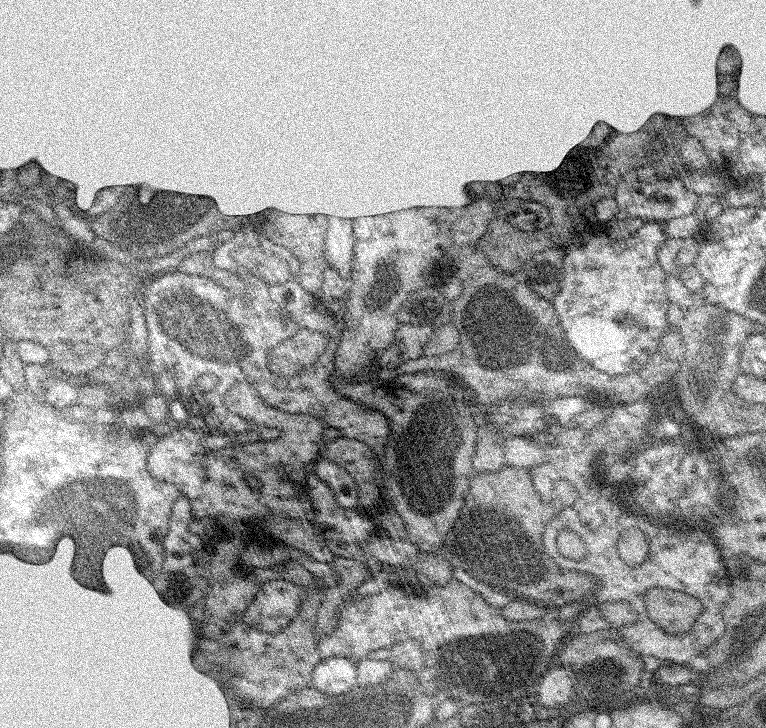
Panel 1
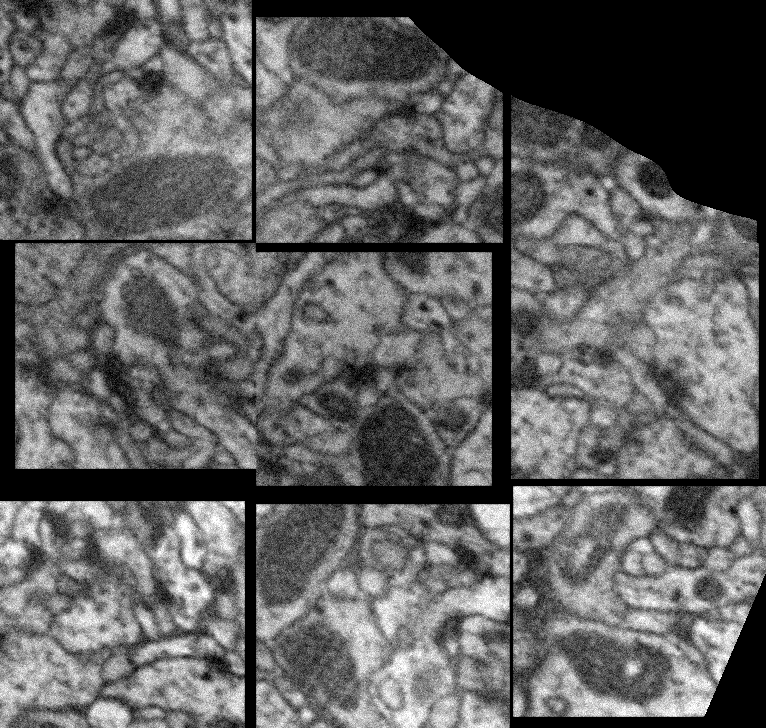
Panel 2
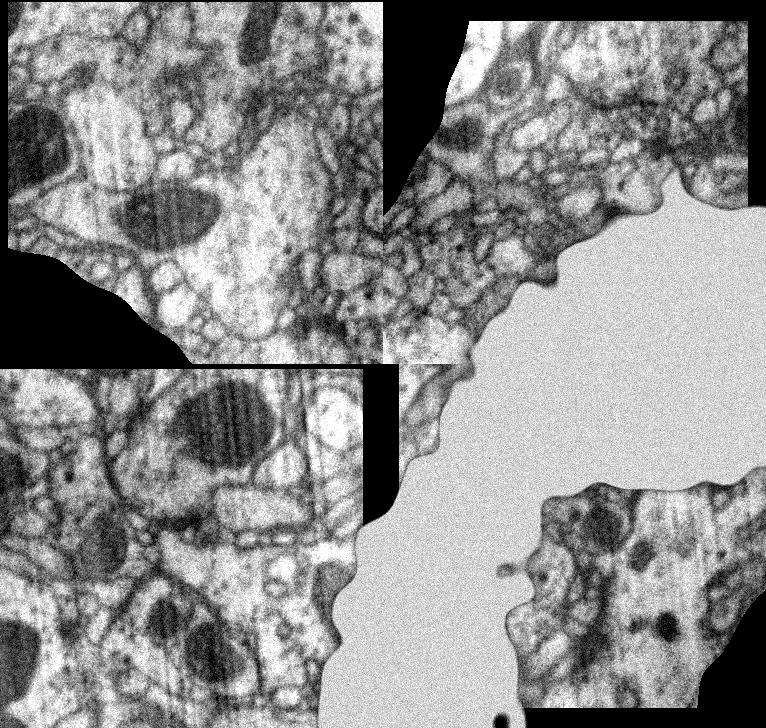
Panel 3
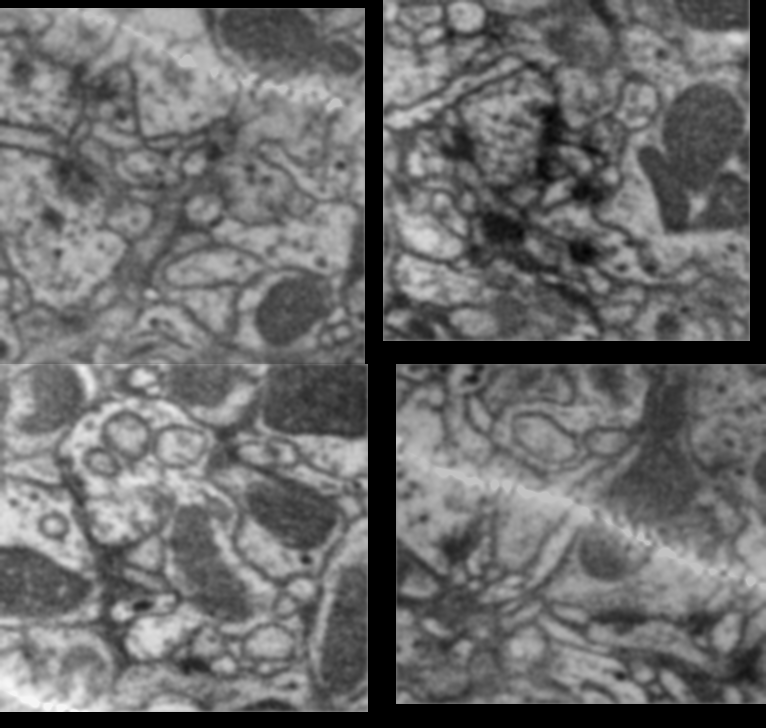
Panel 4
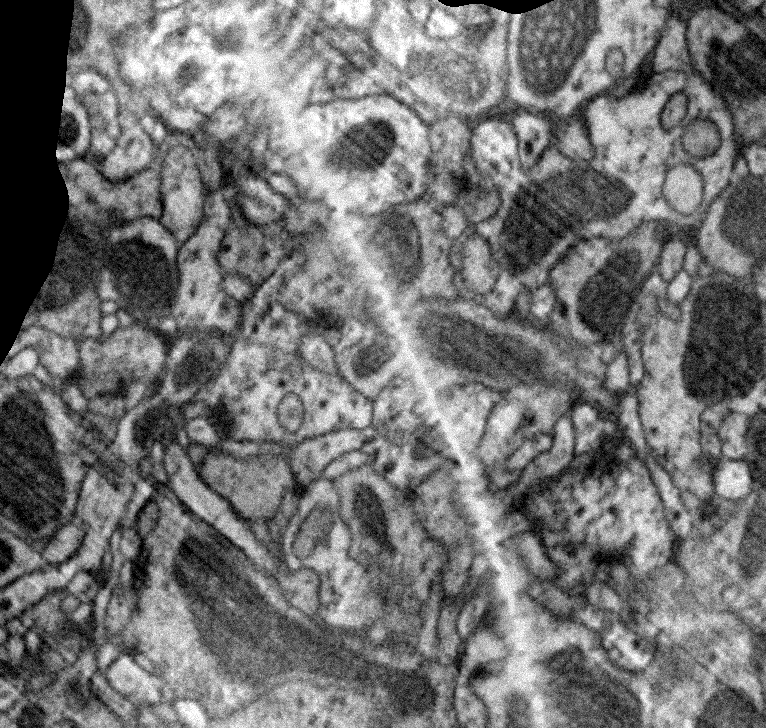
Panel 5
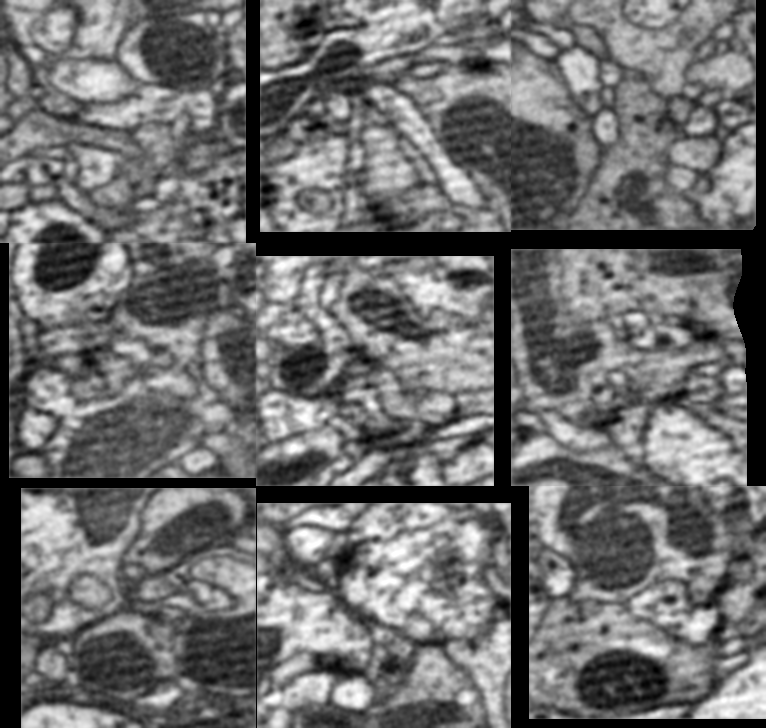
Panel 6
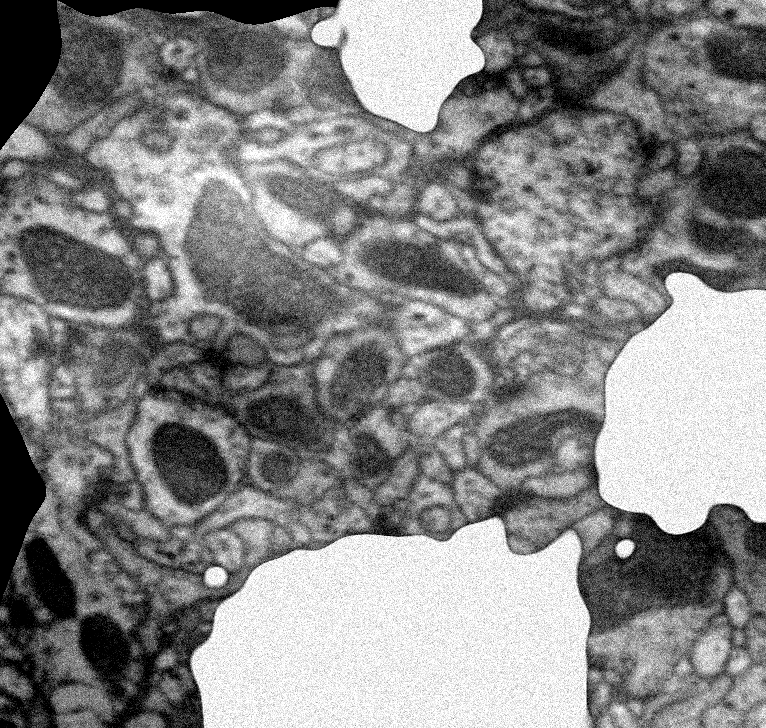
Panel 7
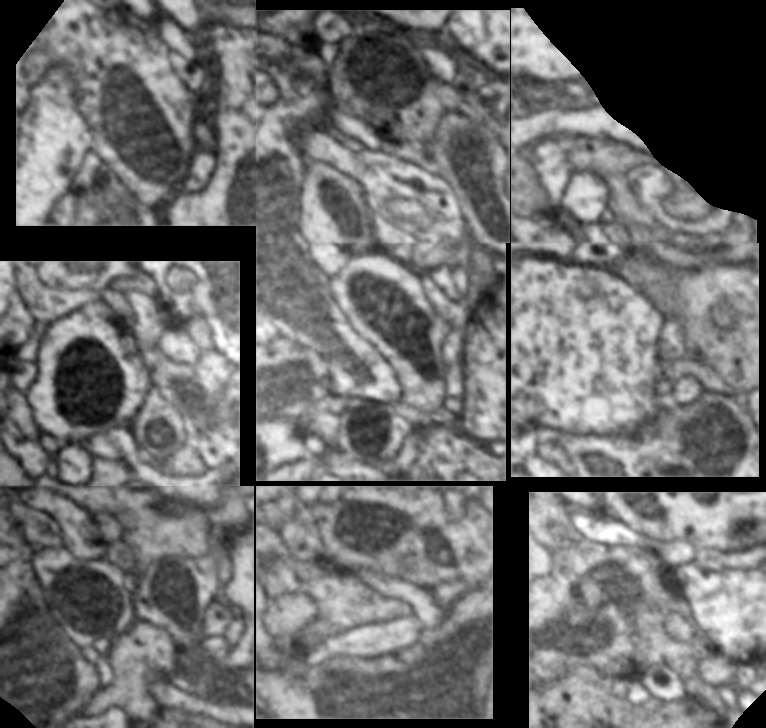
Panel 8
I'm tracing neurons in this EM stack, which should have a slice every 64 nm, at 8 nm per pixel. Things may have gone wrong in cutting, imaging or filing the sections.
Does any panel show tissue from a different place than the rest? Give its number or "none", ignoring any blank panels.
3

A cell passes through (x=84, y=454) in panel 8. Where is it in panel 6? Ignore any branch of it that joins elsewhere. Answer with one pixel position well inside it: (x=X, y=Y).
(x=97, y=165)

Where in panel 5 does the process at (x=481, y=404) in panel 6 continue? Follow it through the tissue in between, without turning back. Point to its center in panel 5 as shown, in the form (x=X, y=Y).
(x=448, y=653)

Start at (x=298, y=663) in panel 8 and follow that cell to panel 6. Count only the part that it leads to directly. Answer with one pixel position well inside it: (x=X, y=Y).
(x=320, y=160)

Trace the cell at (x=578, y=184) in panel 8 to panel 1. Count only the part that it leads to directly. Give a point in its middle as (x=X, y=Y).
(x=336, y=675)

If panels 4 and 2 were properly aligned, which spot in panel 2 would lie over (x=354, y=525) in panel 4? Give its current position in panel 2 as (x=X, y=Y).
(x=270, y=634)

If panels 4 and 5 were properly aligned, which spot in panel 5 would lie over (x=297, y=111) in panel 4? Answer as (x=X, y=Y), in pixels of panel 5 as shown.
(x=327, y=288)

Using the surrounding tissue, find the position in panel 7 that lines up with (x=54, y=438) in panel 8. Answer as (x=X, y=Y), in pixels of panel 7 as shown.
(x=191, y=530)

